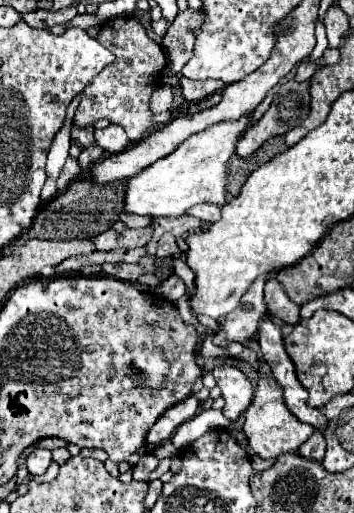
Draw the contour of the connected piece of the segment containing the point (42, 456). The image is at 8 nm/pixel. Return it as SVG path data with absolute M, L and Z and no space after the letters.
M38 448L28 456L28 472L30 474L44 474L52 462L52 452L46 448Z

